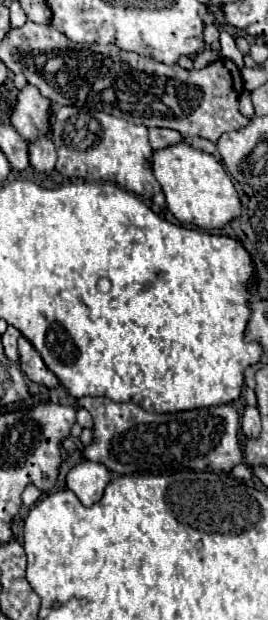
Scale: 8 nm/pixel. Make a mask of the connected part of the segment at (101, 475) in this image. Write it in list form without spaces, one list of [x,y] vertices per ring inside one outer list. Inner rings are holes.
[[[83,461],[75,465],[65,477],[67,489],[71,489],[85,507],[97,503],[103,497],[103,489],[109,481],[111,473],[107,471],[107,467],[93,461]]]

